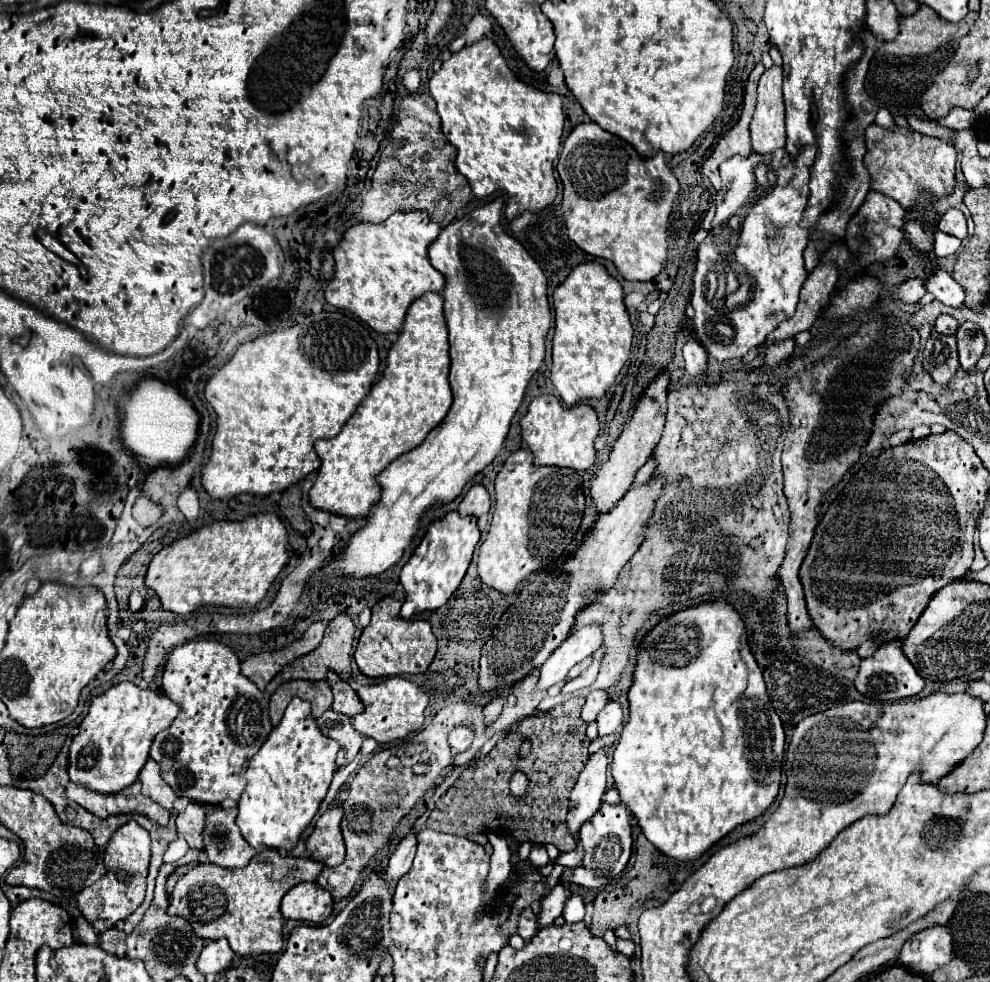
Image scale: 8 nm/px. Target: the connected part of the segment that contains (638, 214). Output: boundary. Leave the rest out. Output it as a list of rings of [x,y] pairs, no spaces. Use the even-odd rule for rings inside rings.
[[[583,122],[573,128],[563,144],[557,162],[557,172],[563,182],[561,210],[565,216],[569,238],[587,254],[611,260],[625,280],[653,280],[667,258],[667,226],[673,200],[679,192],[679,180],[667,166],[665,154],[643,158],[631,144],[615,134],[605,132],[597,122]]]

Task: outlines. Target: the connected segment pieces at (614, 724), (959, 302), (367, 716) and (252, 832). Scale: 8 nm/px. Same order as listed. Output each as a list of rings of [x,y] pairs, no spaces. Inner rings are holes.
[[[607,702],[607,706],[599,712],[597,716],[597,728],[599,728],[599,736],[607,736],[607,734],[615,734],[617,728],[623,722],[623,710],[617,702]]]
[[[935,270],[935,274],[927,280],[927,290],[939,298],[943,304],[951,308],[965,308],[965,290],[957,284],[945,270]]]
[[[389,676],[379,684],[361,686],[357,694],[365,704],[365,710],[353,718],[353,728],[361,736],[369,736],[369,738],[375,738],[379,744],[387,744],[387,742],[403,740],[405,736],[409,736],[411,732],[417,732],[423,726],[429,698],[417,684],[401,676]]]
[[[295,696],[283,714],[283,720],[271,730],[259,752],[249,760],[245,772],[247,786],[237,804],[237,824],[251,846],[265,844],[289,852],[297,844],[301,832],[313,820],[325,798],[337,770],[337,746],[335,740],[323,736],[317,728],[309,702]]]

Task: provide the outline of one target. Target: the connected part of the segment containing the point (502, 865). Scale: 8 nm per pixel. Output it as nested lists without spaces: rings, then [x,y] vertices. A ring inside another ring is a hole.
[[[489,832],[487,834],[491,846],[493,846],[493,854],[491,854],[491,872],[487,876],[487,890],[489,892],[497,892],[503,882],[507,880],[509,872],[511,872],[511,850],[505,842],[505,838],[501,834]]]

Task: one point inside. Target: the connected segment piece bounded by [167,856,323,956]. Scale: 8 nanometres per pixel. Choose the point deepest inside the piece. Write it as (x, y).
(242, 905)

